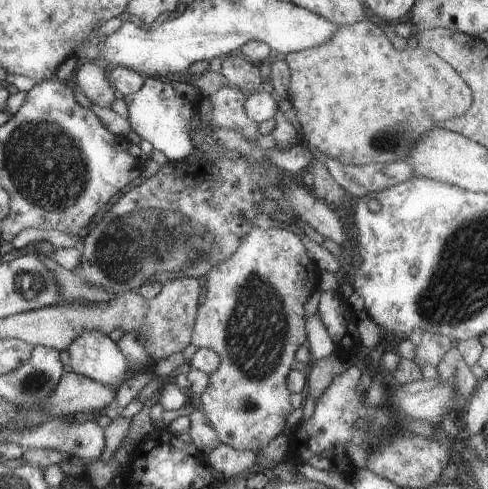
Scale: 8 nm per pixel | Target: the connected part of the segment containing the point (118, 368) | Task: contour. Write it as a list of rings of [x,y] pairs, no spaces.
[[[95,330],[82,331],[68,347],[70,369],[83,377],[110,385],[118,390],[124,379],[132,379],[137,373],[128,371],[128,363],[118,345],[108,334]]]

